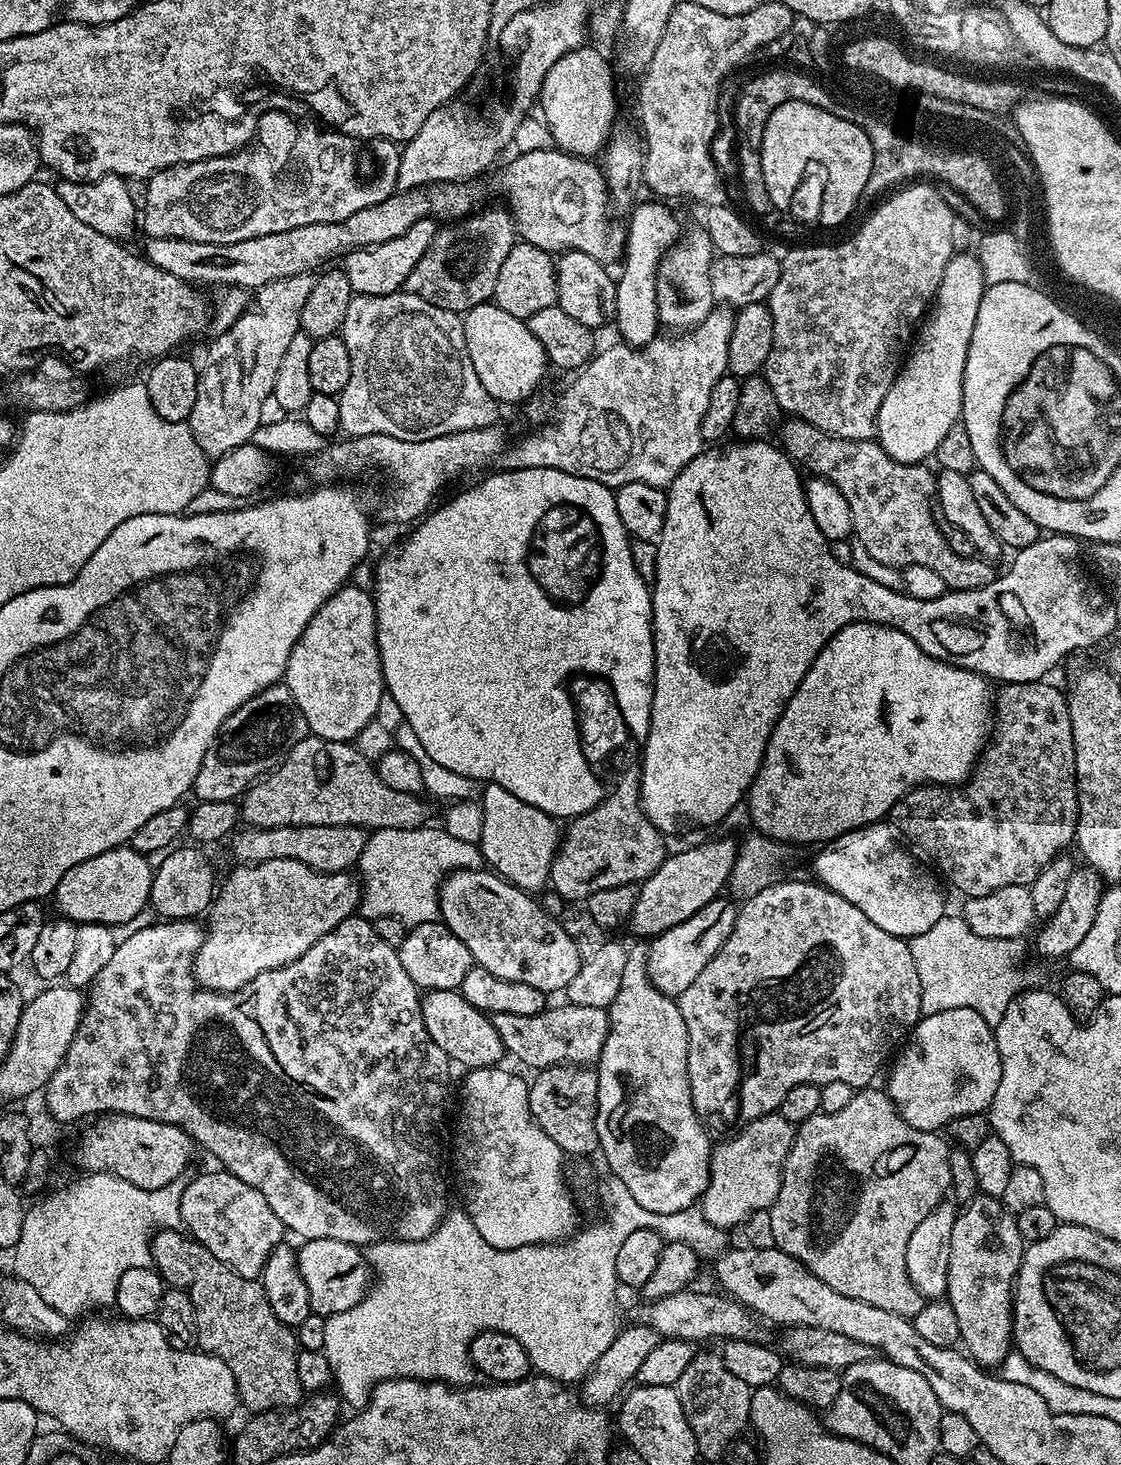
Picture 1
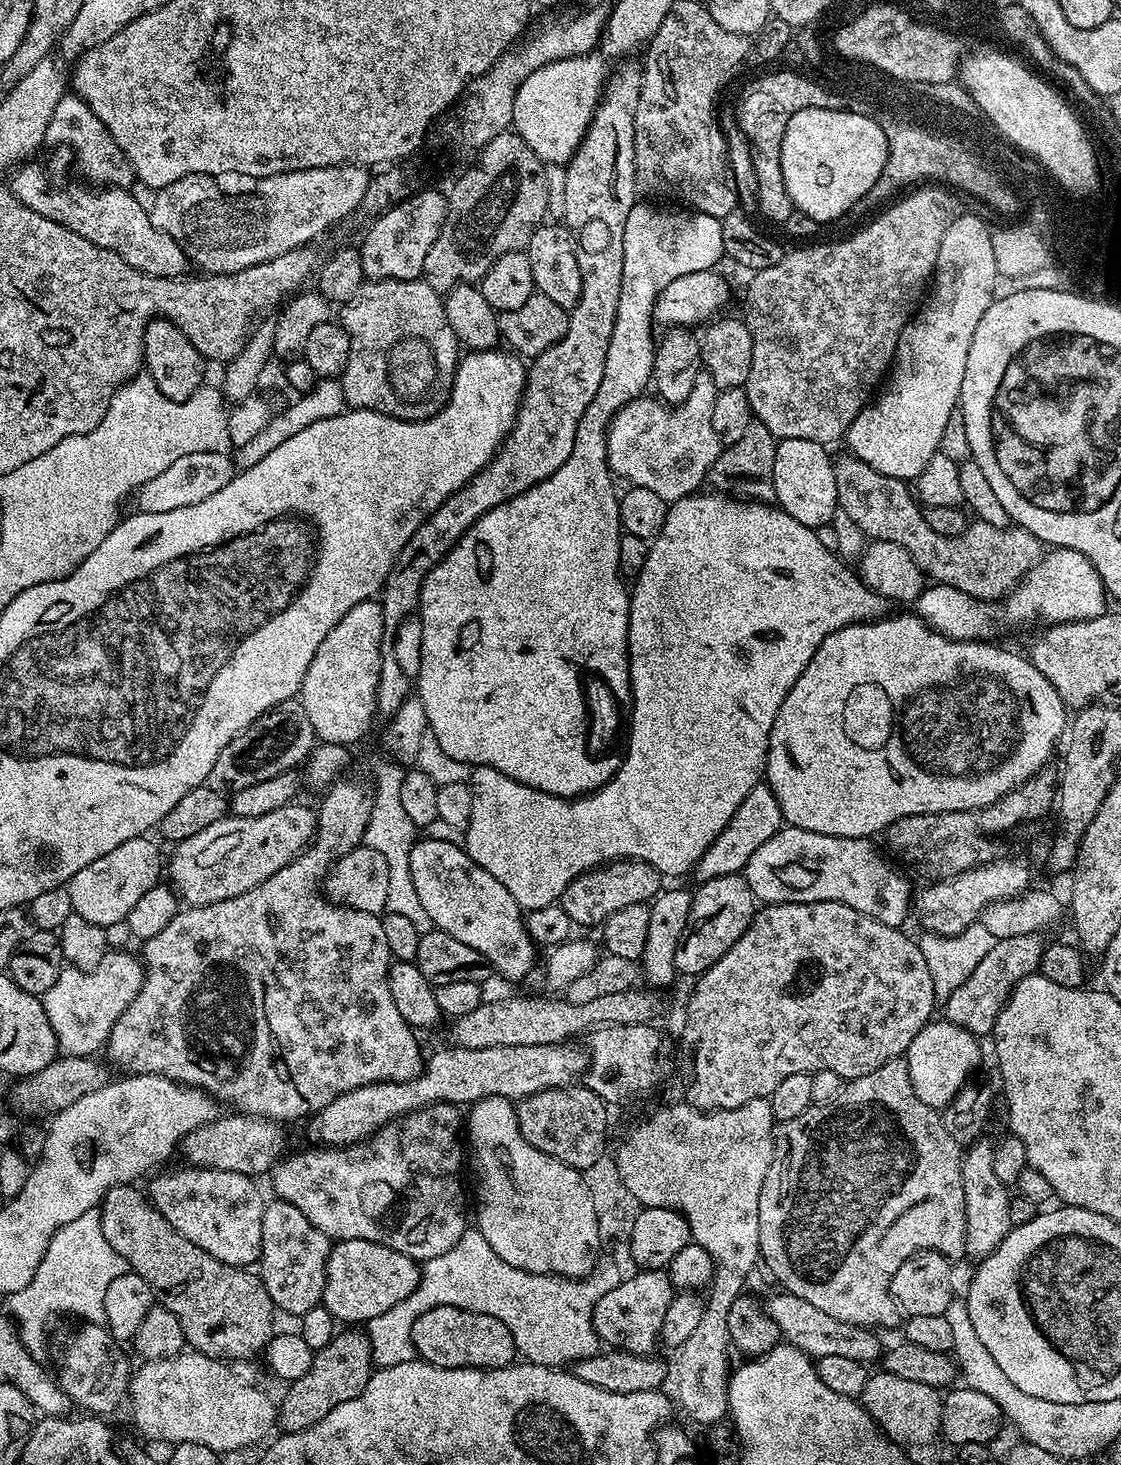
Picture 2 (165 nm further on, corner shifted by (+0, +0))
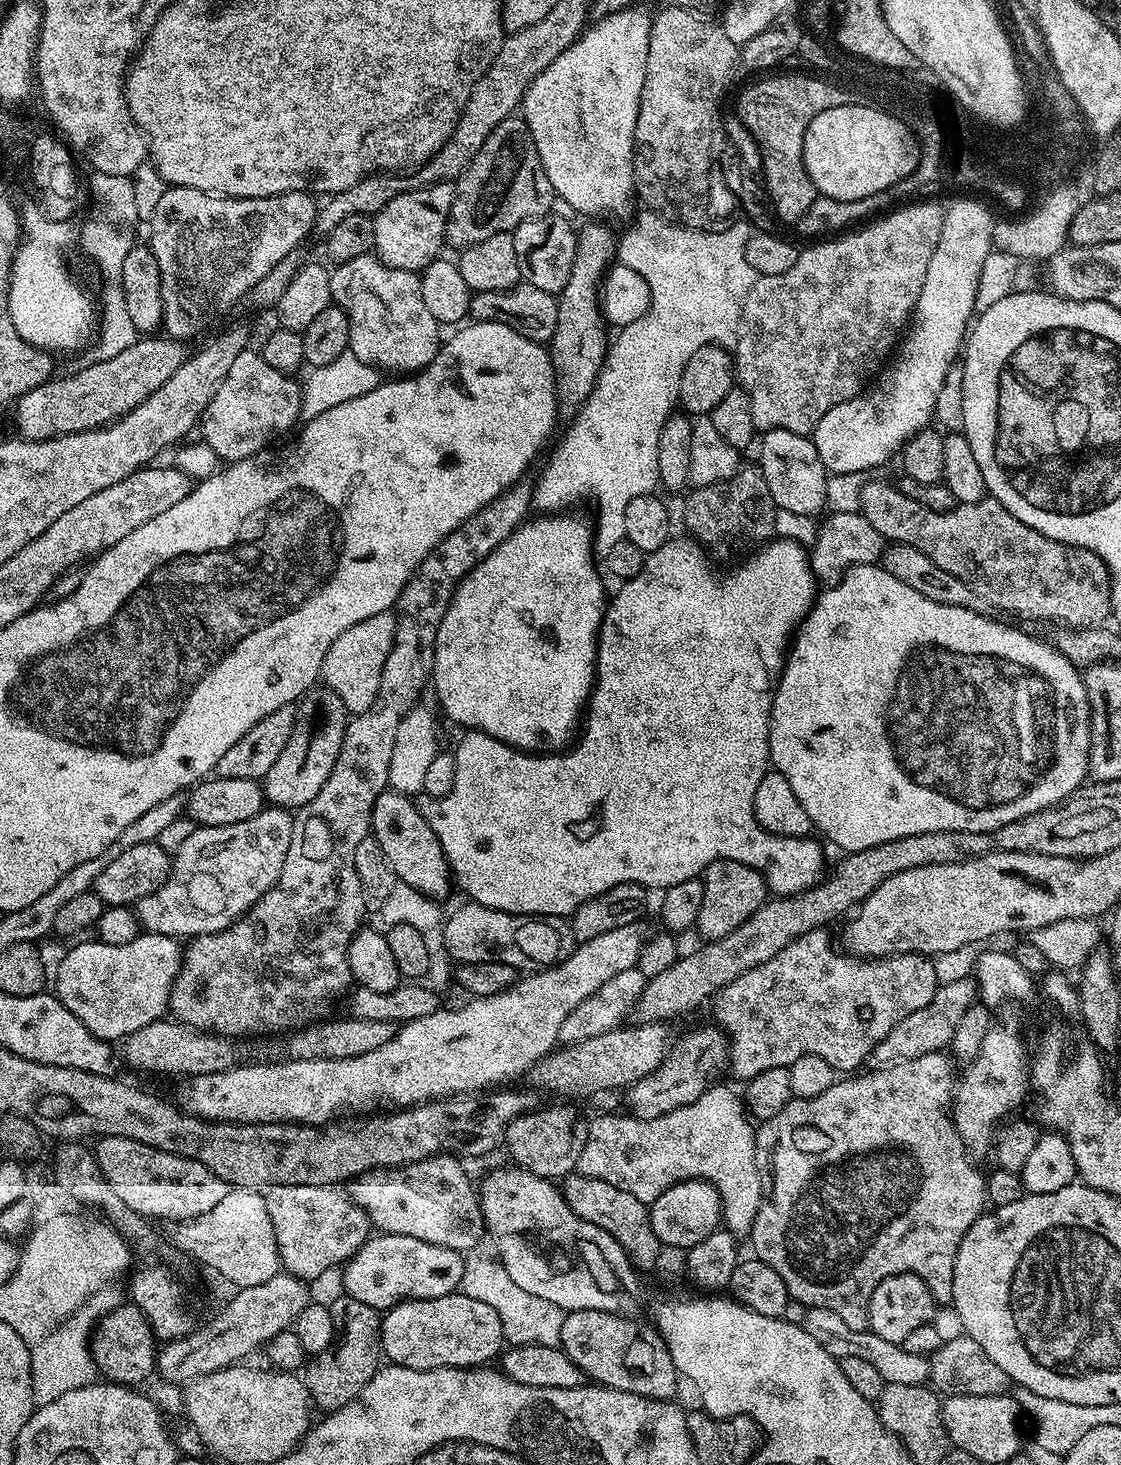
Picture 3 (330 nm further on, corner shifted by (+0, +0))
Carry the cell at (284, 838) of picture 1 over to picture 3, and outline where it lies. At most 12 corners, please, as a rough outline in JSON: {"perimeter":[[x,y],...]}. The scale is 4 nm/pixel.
{"perimeter":[[291,811],[193,827],[145,933],[229,928],[280,881]]}

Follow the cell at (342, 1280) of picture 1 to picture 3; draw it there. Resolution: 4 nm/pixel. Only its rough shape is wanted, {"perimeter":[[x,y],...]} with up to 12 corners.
{"perimeter":[[376,1234],[343,1291],[377,1310],[459,1289],[461,1253]]}

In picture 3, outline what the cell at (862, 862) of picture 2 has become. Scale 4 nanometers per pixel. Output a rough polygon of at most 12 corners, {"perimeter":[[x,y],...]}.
{"perimeter":[[669,538],[607,601],[574,746],[485,732],[423,809],[467,899],[571,917],[756,820],[805,545]]}

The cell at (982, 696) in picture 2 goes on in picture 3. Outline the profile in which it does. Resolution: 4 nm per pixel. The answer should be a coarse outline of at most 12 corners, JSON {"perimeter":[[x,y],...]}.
{"perimeter":[[879,563],[815,597],[768,759],[841,853],[1089,775],[1049,641]]}

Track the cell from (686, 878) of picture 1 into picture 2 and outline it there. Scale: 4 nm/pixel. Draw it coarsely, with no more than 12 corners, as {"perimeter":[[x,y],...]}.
{"perimeter":[[756,784],[694,869],[697,881],[743,873],[784,815]]}

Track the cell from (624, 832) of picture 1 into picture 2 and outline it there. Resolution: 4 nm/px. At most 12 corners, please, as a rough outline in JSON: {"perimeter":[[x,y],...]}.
{"perimeter":[[614,860],[566,886],[559,905],[595,929],[662,891],[645,860]]}

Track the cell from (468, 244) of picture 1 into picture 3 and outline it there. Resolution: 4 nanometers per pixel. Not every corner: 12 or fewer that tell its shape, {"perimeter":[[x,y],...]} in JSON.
{"perimeter":[[519,115],[454,184],[444,238],[463,250],[553,211]]}

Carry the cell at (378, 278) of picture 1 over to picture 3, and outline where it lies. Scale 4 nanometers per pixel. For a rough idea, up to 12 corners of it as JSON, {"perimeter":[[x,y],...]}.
{"perimeter":[[451,183],[390,198],[372,222],[376,257],[417,274],[441,255]]}

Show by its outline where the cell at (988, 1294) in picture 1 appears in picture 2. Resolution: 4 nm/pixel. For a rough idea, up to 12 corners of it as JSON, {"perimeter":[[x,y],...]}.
{"perimeter":[[994,1144],[967,1145],[967,1255],[983,1258],[1012,1229]]}

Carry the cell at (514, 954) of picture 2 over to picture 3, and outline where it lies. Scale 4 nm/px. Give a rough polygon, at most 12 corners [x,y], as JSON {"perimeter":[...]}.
{"perimeter":[[374,802],[370,835],[399,883],[444,902],[454,881],[423,811]]}

